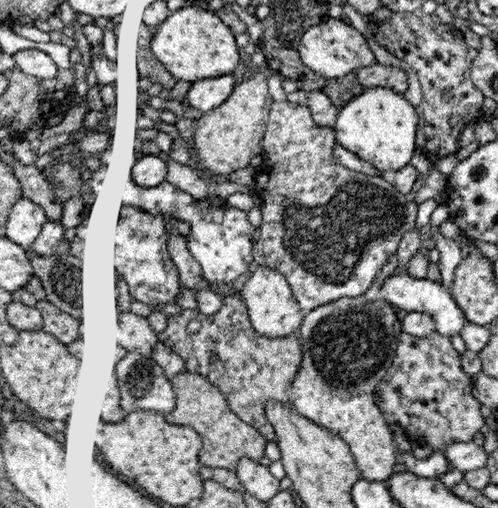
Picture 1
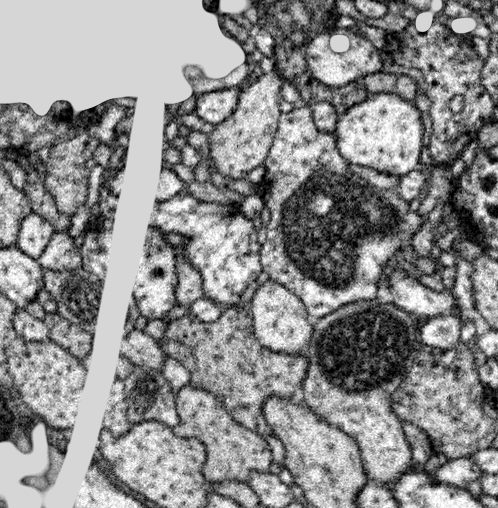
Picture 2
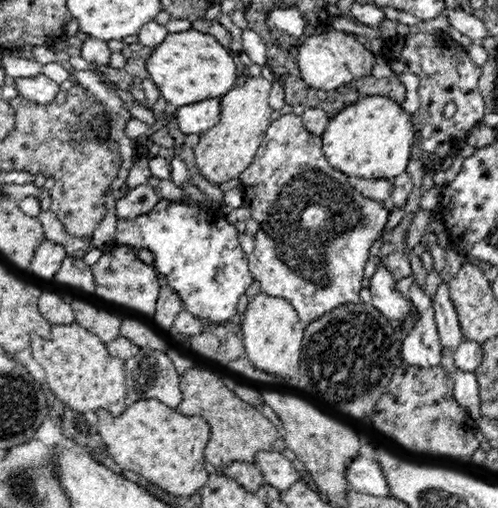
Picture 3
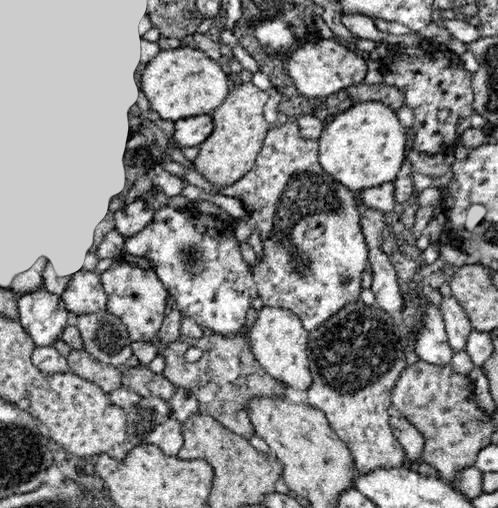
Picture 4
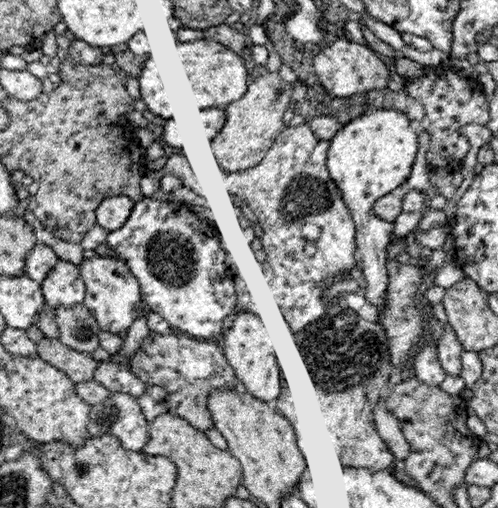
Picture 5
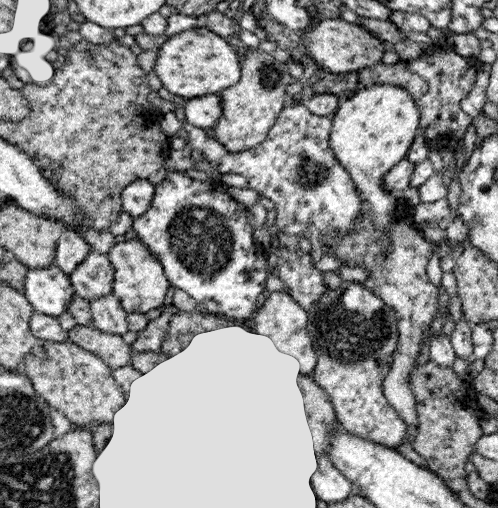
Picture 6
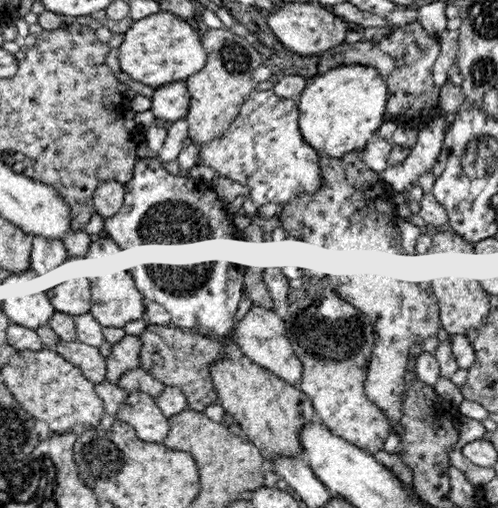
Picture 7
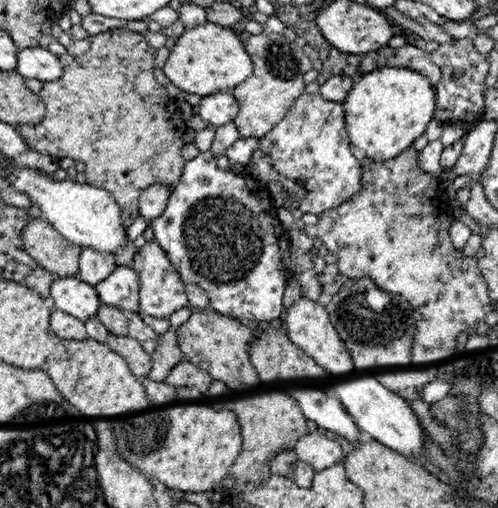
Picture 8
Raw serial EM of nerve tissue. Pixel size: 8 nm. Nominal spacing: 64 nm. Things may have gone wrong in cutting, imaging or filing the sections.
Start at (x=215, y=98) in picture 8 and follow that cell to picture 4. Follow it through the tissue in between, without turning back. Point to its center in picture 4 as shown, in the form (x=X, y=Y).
(x=191, y=132)

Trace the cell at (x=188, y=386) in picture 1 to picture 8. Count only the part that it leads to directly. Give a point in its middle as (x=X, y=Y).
(x=270, y=423)

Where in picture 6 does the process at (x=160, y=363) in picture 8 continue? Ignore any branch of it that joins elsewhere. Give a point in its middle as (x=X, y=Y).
(x=150, y=339)

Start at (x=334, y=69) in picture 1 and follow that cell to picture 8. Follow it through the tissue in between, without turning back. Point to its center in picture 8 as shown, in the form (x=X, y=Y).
(x=352, y=29)

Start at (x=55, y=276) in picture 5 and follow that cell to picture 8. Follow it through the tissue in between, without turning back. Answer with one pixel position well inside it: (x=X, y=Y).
(x=120, y=290)

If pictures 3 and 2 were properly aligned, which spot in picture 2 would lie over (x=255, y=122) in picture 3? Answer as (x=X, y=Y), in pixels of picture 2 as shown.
(x=271, y=114)

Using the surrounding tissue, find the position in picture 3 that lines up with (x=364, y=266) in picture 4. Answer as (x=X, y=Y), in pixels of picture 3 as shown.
(x=363, y=261)

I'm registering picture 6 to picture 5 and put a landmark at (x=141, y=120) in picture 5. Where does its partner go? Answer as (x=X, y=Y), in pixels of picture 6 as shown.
(x=160, y=100)

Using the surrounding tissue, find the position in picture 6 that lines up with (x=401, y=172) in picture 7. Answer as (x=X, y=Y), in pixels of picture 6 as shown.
(x=431, y=186)

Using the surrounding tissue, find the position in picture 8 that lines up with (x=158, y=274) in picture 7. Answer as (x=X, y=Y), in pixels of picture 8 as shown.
(x=202, y=260)

